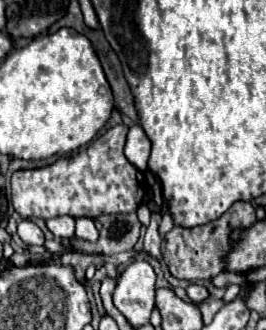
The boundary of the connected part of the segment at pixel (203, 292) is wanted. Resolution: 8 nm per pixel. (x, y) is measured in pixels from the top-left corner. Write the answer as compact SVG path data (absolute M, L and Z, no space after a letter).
M189 285L187 287L187 295L195 301L195 303L201 303L209 297L209 289L205 285Z

